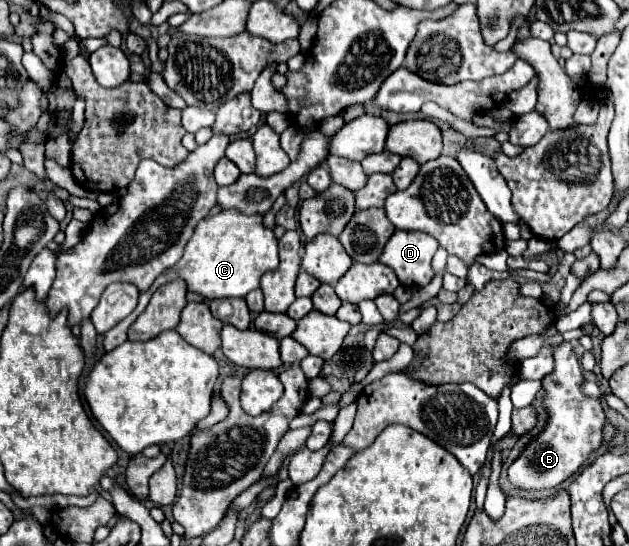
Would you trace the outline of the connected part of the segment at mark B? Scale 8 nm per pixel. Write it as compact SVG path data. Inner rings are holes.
M563 343L553 353L553 357L555 367L543 377L543 407L547 411L547 423L543 431L523 447L521 455L509 465L507 471L509 483L523 491L553 491L571 475L575 475L601 447L601 427L605 423L601 399L589 397L581 391L585 377L569 343Z

